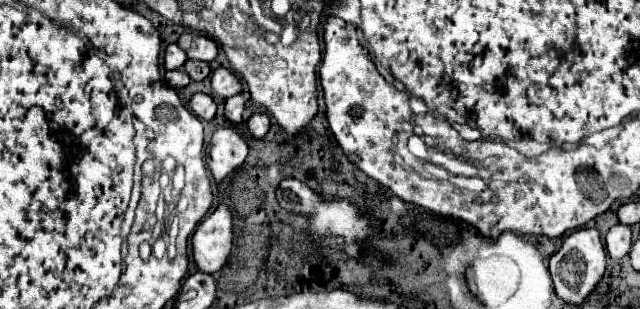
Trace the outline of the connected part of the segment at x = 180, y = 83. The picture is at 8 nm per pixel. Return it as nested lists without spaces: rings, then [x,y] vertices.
[[[177,69],[177,71],[167,71],[165,73],[165,83],[173,89],[181,89],[181,87],[187,87],[189,85],[189,75],[183,71],[183,69]]]

